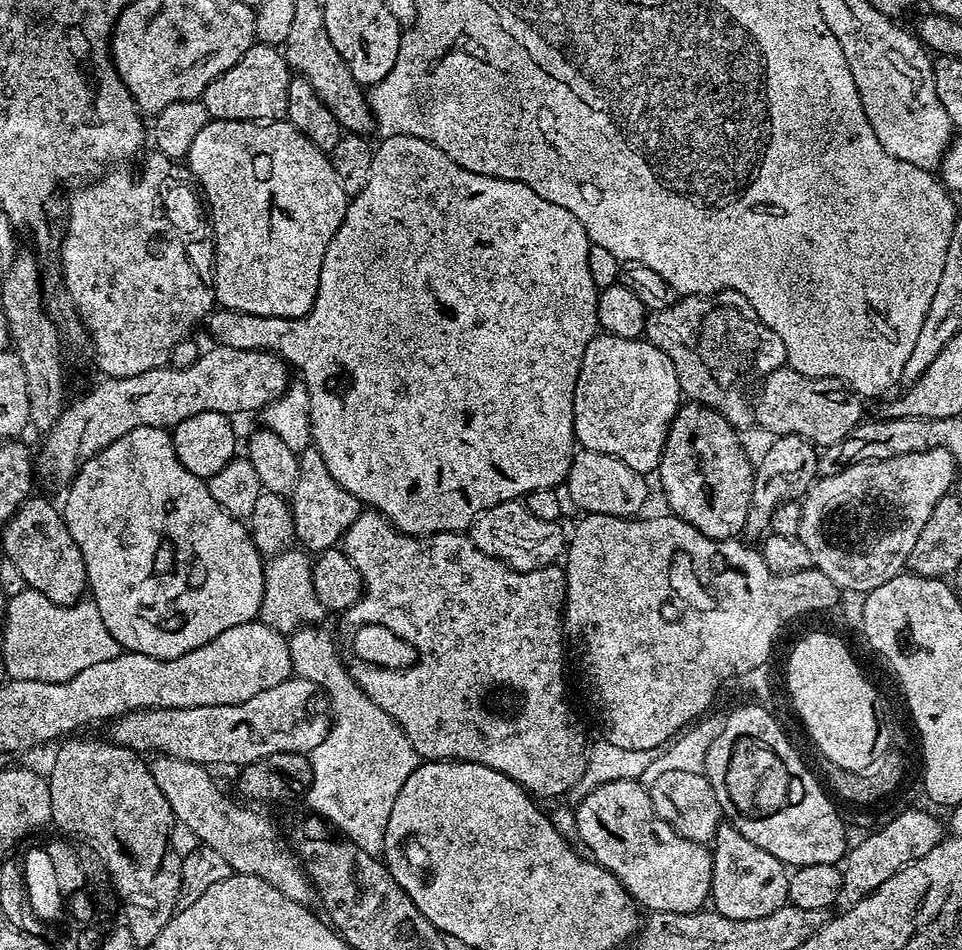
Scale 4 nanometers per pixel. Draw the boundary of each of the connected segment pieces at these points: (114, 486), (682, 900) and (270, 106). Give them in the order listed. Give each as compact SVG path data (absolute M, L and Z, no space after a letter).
M165 429L130 430L130 434L118 438L118 442L106 446L94 458L86 461L80 471L72 477L70 487L72 489L68 492L68 501L62 504L62 515L84 559L91 599L96 605L98 614L102 614L106 630L110 630L110 634L121 649L141 652L159 660L173 660L198 646L206 646L206 642L218 638L222 630L230 630L230 626L239 624L251 624L259 617L264 590L265 561L252 540L252 533L241 521L226 514L226 510L222 510L222 506L218 506L214 498L210 498L210 490L205 481L190 474L180 465L172 448L172 437Z
M639 779L606 782L583 795L576 808L576 832L581 842L589 848L591 859L614 874L641 909L686 914L701 911L709 903L711 851L690 838L682 838L658 818L648 788Z
M257 42L234 62L234 66L230 66L230 70L206 86L202 99L213 120L282 120L286 117L286 94L291 81L283 51L271 44Z

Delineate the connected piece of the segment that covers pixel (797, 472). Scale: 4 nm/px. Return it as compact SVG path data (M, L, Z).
M778 436L771 442L773 444L765 450L764 457L754 464L750 510L746 514L746 526L742 533L743 539L748 542L759 541L771 529L778 506L807 496L808 489L818 479L820 452L816 445L801 436Z

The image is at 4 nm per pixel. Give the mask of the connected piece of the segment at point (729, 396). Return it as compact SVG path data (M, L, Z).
M732 288L724 292L701 294L699 296L684 296L678 298L668 308L657 312L649 311L648 321L644 327L644 336L670 362L674 362L674 374L678 374L680 391L691 403L704 404L726 418L737 430L753 427L753 405L749 397L744 397L748 388L748 380L769 376L774 370L785 367L788 355L786 346L782 346L782 338L774 330L764 327L764 323L754 314L754 306L742 294Z

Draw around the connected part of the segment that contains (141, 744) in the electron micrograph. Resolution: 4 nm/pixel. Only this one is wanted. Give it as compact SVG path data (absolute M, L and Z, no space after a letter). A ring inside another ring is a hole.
M293 675L278 682L278 686L270 686L270 690L254 694L254 698L246 698L246 702L241 704L193 708L134 708L131 712L124 712L111 721L110 739L114 744L121 744L123 748L130 748L141 754L148 754L153 748L156 754L163 754L174 760L185 760L191 764L243 766L258 762L258 758L266 758L270 754L283 752L311 754L326 738L329 725L329 701L325 699L321 688L304 677Z

